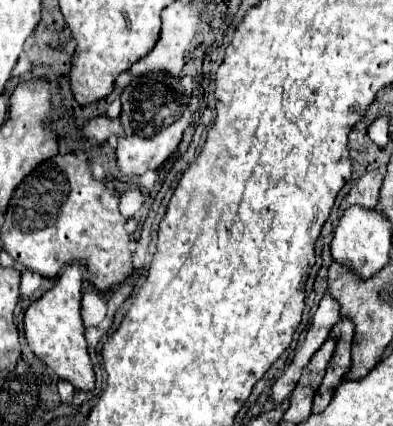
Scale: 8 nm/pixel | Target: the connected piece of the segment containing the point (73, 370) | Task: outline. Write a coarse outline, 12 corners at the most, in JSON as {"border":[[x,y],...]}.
{"border":[[82,268],[30,304],[24,338],[60,380],[94,390]]}

